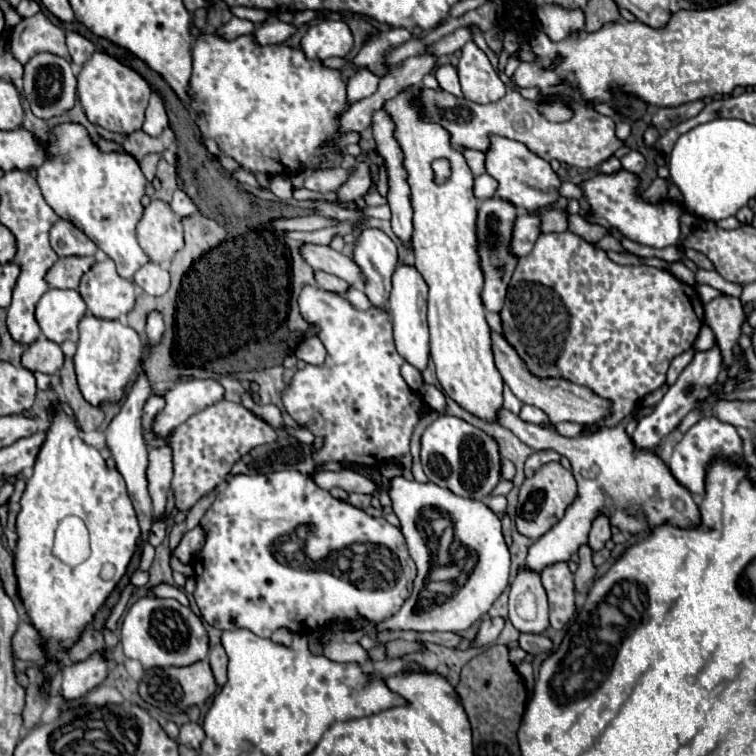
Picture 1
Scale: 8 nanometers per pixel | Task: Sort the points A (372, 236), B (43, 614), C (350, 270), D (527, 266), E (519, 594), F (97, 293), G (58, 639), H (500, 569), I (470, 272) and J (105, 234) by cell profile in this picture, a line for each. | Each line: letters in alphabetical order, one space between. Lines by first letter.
A
B G
C
D
E
F
H
I
J

